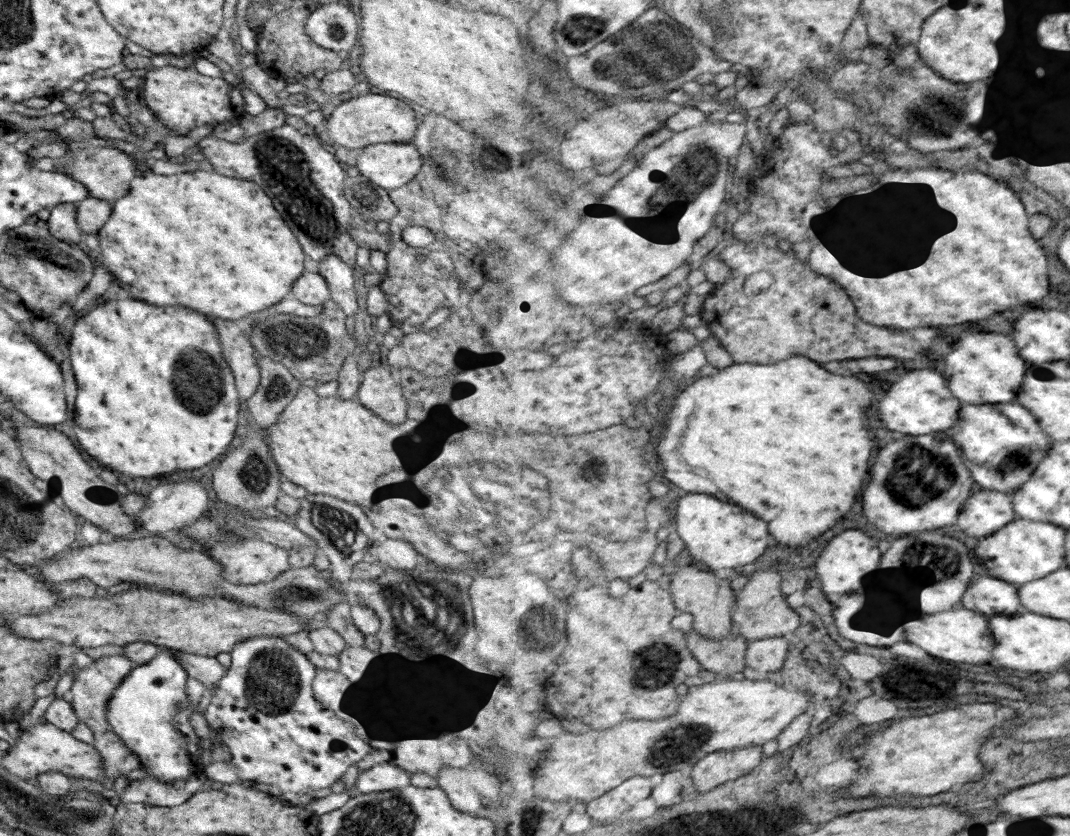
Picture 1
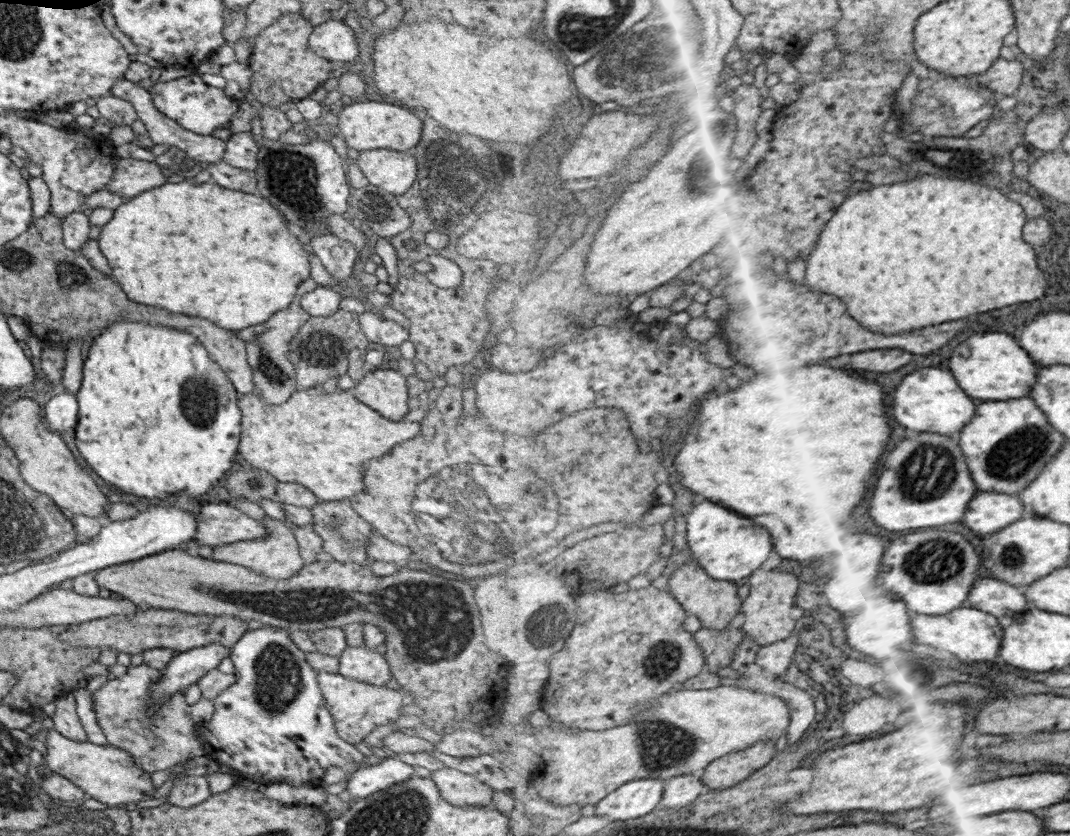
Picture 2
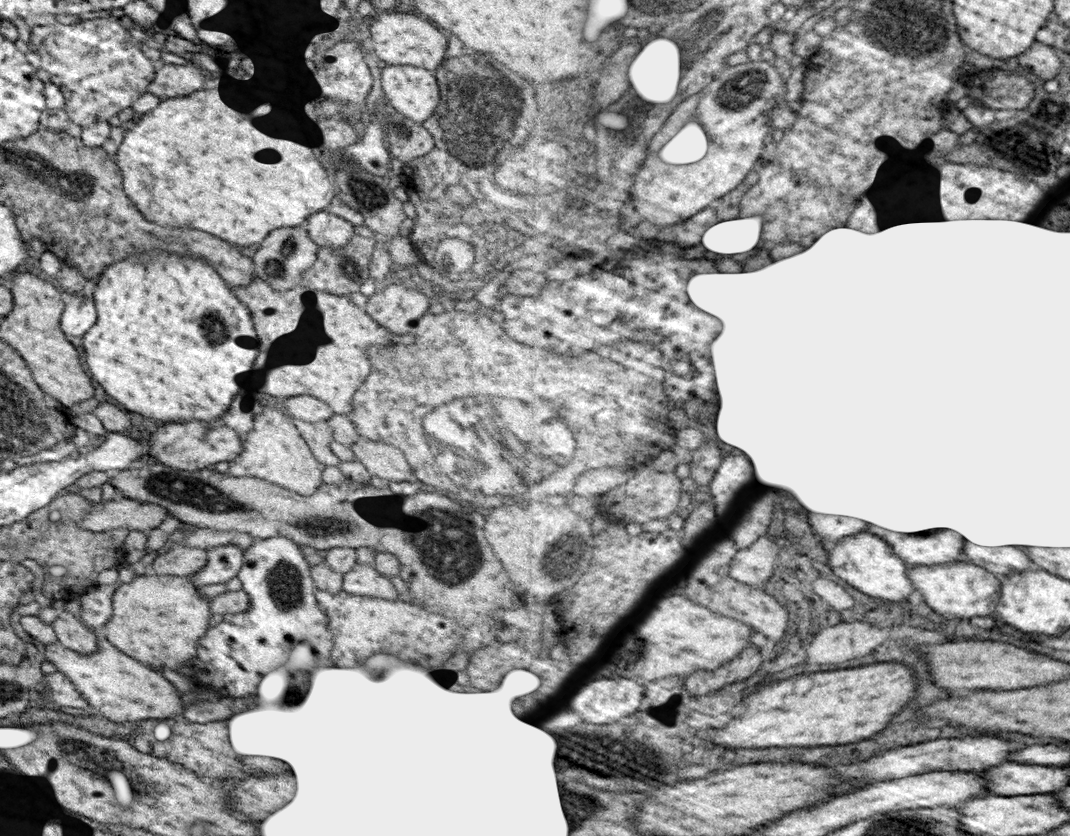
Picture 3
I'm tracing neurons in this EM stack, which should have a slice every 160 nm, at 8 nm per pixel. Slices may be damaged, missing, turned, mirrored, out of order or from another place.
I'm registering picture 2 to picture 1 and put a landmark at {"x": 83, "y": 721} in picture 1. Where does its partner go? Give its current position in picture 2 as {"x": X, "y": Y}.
{"x": 86, "y": 729}

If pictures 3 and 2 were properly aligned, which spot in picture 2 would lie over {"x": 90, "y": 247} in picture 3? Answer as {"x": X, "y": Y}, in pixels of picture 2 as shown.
{"x": 77, "y": 345}

